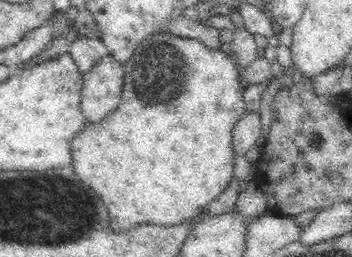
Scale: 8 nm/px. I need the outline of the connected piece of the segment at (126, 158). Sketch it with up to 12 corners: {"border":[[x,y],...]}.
{"border":[[171,35],[72,144],[116,232],[171,225],[234,179],[245,83]]}

